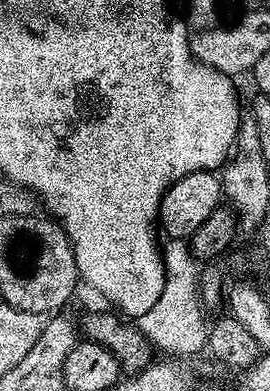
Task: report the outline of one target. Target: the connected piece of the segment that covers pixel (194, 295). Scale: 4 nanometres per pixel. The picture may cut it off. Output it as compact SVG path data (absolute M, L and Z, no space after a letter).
M167 239L162 248L162 261L166 267L164 290L160 293L156 306L137 317L136 327L157 351L158 348L162 351L159 353L190 358L193 352L201 353L205 349L208 331L208 320L202 317L203 309L200 307L200 264L190 253L190 246L186 240Z

